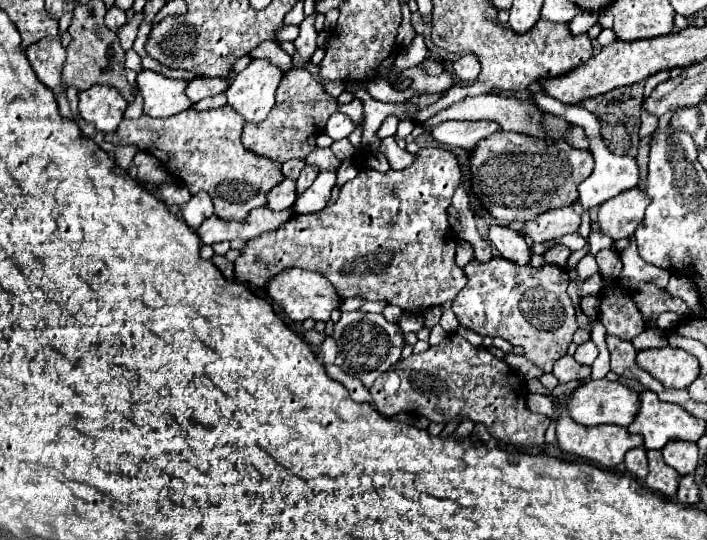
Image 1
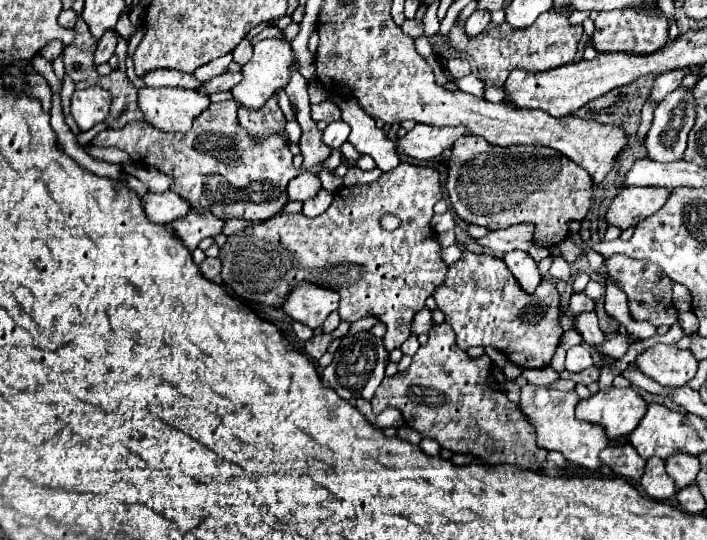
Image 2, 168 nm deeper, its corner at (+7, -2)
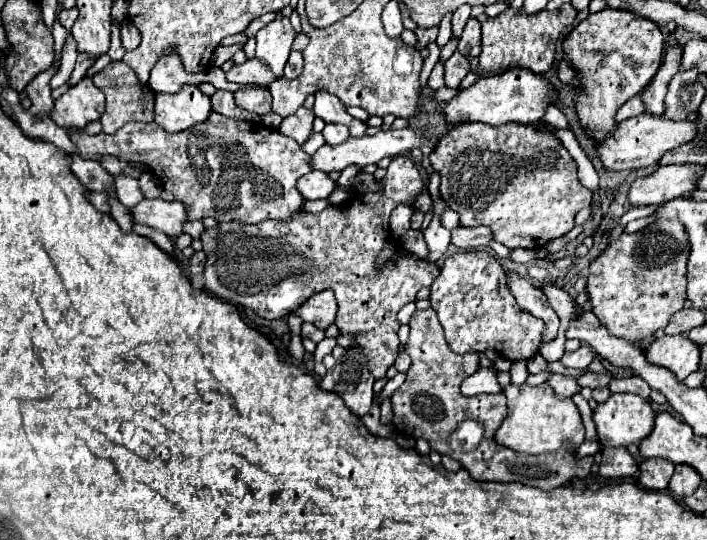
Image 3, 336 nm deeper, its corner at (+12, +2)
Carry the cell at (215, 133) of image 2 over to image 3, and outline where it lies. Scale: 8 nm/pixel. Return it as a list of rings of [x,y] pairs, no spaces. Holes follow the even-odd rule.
[[[216,111],[210,113],[208,121],[194,125],[180,133],[168,133],[160,125],[152,123],[126,123],[120,131],[114,135],[88,135],[84,129],[72,131],[70,139],[76,145],[76,151],[82,159],[94,159],[100,157],[116,157],[120,161],[128,163],[144,163],[154,165],[152,173],[162,181],[162,187],[180,199],[184,207],[188,207],[188,219],[202,219],[202,217],[214,217],[218,223],[224,221],[244,221],[244,223],[262,223],[264,219],[292,219],[292,215],[300,213],[304,207],[304,197],[296,189],[296,181],[300,175],[310,173],[310,155],[302,151],[302,147],[284,135],[280,135],[276,129],[262,127],[258,123],[248,121],[236,121],[228,119]]]

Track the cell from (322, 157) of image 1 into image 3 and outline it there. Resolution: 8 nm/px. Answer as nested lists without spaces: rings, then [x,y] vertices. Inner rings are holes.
[[[300,107],[294,115],[282,119],[278,131],[286,137],[292,137],[296,143],[304,145],[304,141],[312,135],[312,121],[314,121],[312,111],[306,107]]]

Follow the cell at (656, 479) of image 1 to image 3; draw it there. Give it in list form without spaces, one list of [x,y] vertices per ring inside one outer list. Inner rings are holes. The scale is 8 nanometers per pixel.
[[[644,459],[640,463],[638,481],[650,491],[666,491],[668,481],[674,473],[674,463],[668,459]]]

